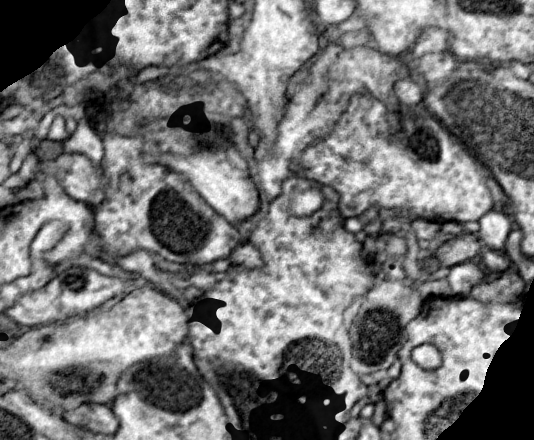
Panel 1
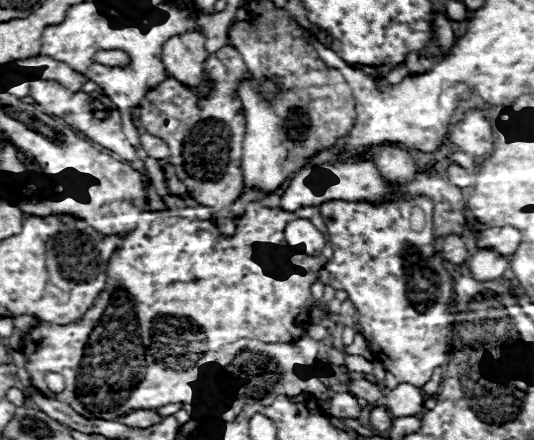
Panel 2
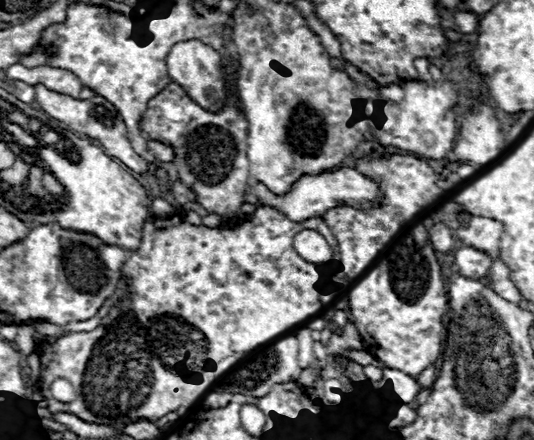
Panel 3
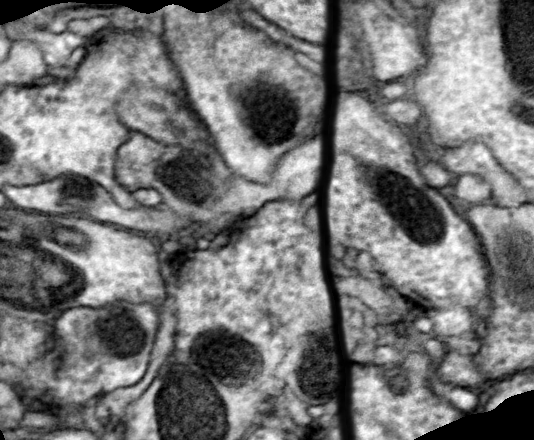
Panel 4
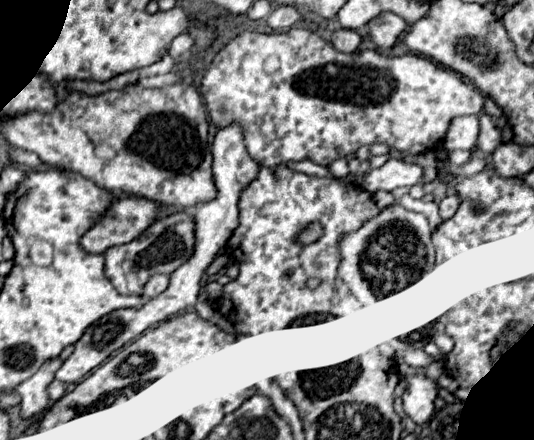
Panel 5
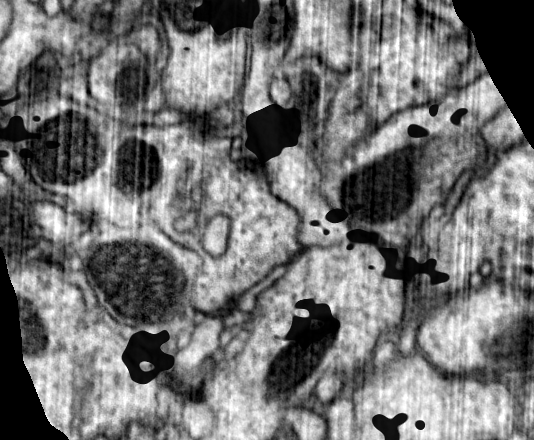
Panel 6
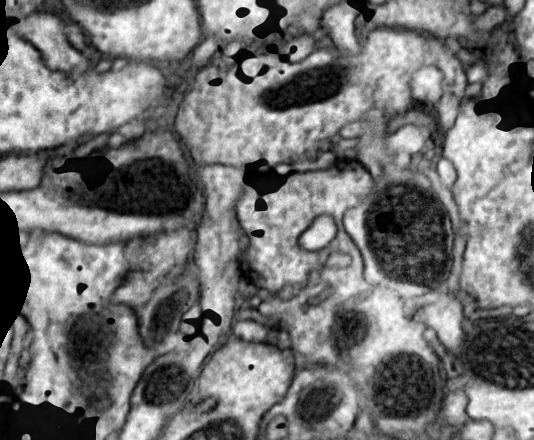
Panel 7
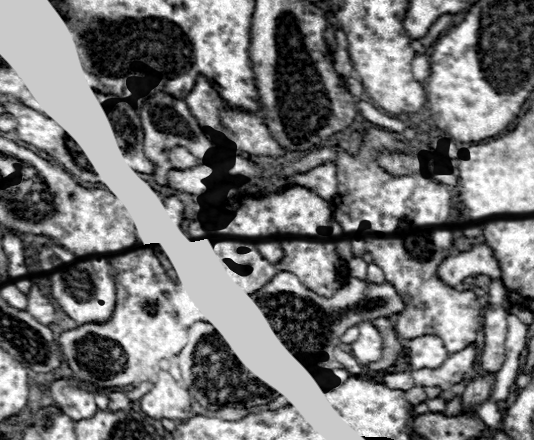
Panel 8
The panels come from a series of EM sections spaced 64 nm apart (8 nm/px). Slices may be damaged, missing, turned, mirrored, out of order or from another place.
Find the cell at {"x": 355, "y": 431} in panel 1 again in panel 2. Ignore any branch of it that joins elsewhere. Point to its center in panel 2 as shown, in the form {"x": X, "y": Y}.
{"x": 142, "y": 418}

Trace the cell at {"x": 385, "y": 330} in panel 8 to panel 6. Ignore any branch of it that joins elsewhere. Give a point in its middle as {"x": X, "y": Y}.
{"x": 193, "y": 381}

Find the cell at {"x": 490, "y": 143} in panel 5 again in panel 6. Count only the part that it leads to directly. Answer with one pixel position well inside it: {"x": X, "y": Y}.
{"x": 177, "y": 439}

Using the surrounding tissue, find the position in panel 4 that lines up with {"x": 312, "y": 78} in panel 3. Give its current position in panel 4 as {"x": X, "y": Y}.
{"x": 262, "y": 68}

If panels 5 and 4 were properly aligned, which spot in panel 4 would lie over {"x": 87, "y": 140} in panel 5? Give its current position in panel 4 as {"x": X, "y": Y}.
{"x": 211, "y": 46}

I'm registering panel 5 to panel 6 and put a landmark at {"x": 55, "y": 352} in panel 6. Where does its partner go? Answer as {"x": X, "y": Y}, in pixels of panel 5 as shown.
{"x": 514, "y": 308}

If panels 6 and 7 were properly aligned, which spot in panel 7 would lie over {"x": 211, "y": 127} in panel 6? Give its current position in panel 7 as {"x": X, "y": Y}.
{"x": 267, "y": 329}

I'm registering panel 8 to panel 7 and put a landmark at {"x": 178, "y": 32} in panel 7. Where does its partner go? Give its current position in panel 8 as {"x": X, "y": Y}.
{"x": 465, "y": 122}

